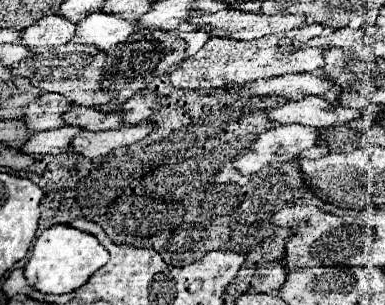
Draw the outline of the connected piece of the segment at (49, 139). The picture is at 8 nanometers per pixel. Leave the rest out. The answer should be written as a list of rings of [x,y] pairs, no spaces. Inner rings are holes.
[[[67,126],[57,130],[45,130],[33,134],[21,148],[23,154],[39,156],[39,154],[61,154],[69,150],[69,142],[73,136],[77,136],[81,130],[67,130]]]

